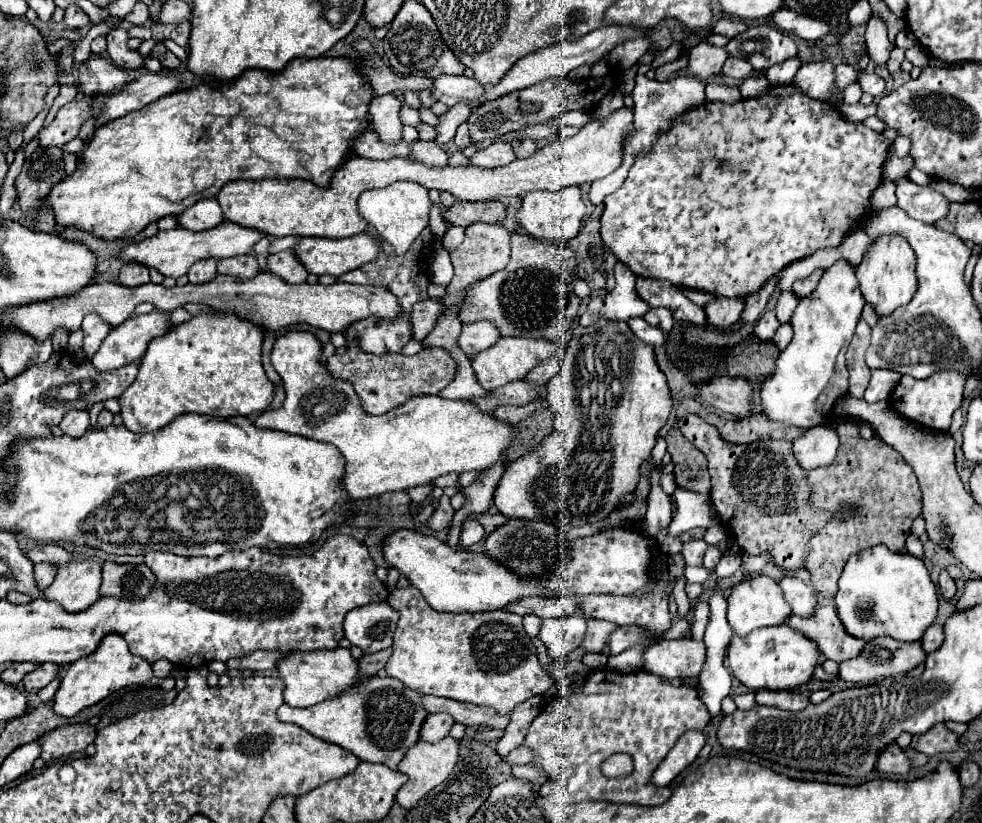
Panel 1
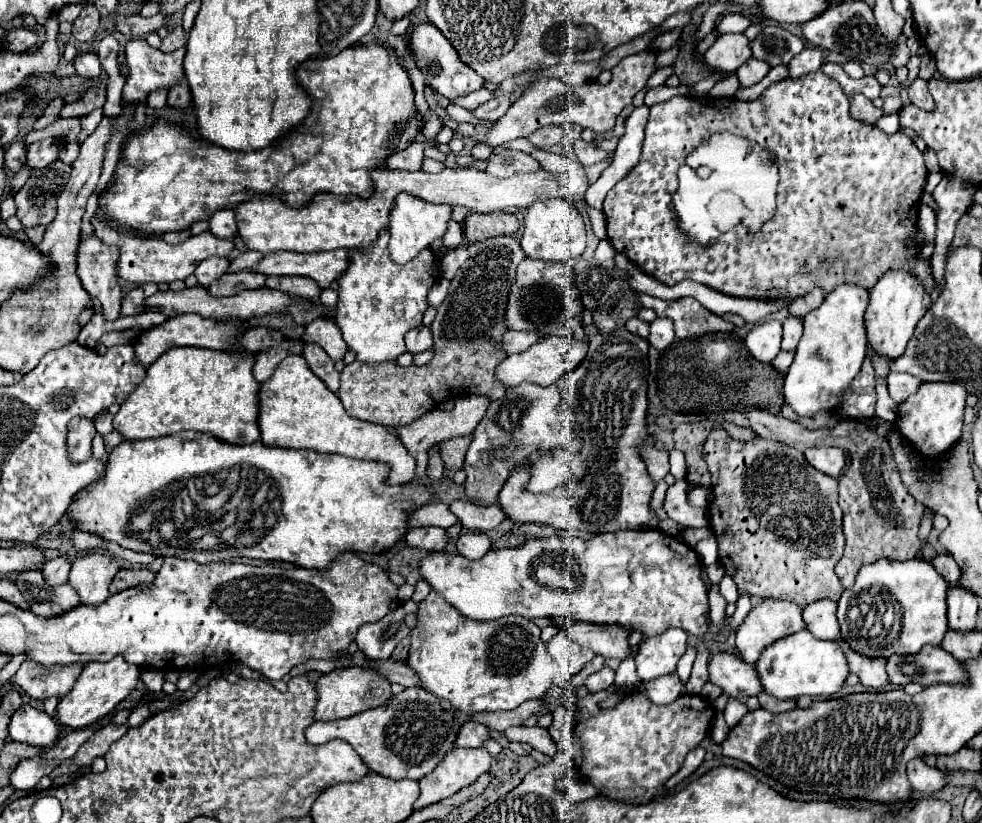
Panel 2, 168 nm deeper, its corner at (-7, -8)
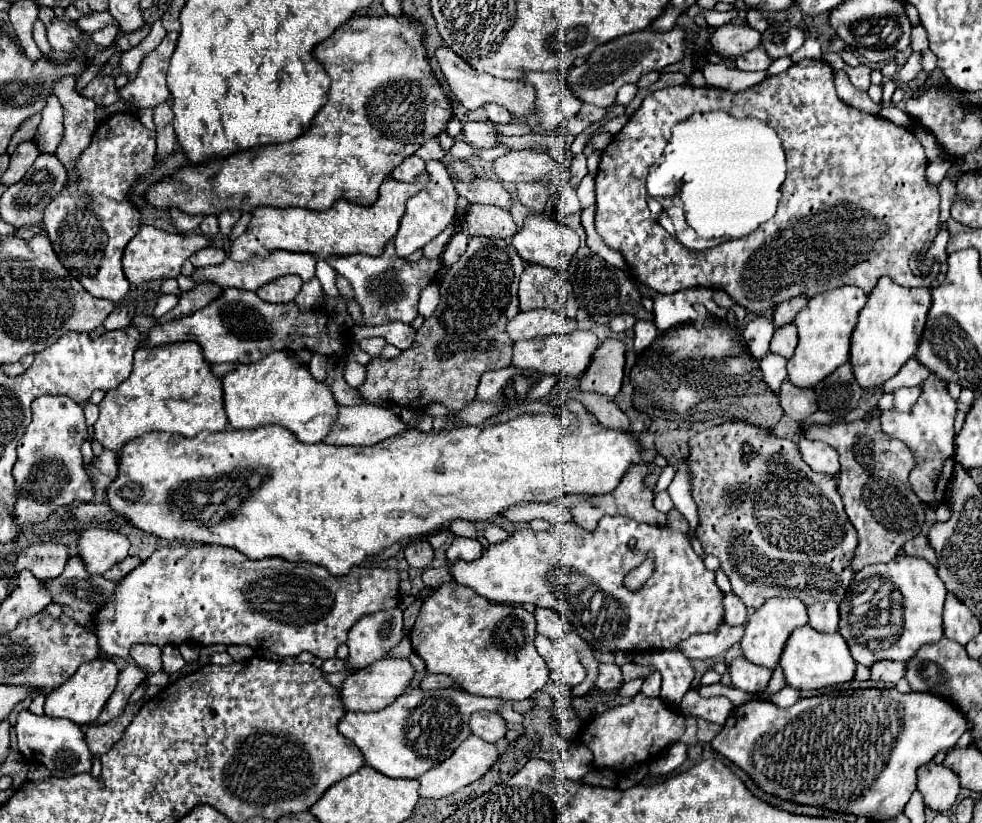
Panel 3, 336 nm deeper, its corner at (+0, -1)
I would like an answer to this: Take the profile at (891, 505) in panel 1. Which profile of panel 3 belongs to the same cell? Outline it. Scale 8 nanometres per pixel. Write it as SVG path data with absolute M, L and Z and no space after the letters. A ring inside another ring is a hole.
M877 417L859 419L853 423L813 425L809 429L801 429L801 435L831 445L841 457L839 495L843 497L845 511L859 533L859 545L851 567L859 571L865 565L887 563L897 557L905 541L919 535L925 523L925 505L909 483L909 473L915 469L911 449L897 439L885 437Z

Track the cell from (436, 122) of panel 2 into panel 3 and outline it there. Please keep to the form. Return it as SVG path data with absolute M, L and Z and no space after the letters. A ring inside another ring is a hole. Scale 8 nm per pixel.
M429 139L429 141L425 141L425 145L417 151L417 155L423 159L423 161L431 161L431 159L435 159L435 161L443 161L445 159L445 151L441 149L441 145L439 145L439 139Z

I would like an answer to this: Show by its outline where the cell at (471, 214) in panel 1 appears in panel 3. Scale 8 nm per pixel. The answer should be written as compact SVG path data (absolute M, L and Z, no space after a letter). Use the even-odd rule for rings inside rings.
M469 205L465 219L461 223L461 233L465 235L485 235L509 239L517 233L517 225L509 211L491 205Z

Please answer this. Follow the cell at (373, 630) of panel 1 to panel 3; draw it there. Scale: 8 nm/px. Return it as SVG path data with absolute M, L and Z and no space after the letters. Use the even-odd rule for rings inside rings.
M399 607L363 617L349 631L349 669L359 671L379 659L385 659L389 651L397 647L405 637L407 631L403 627L403 611Z

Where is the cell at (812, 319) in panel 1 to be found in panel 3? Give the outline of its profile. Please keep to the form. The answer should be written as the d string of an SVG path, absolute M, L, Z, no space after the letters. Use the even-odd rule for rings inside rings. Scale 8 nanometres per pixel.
M837 287L809 299L809 305L803 307L793 321L799 329L799 345L795 349L795 355L787 361L789 381L793 385L813 387L829 373L833 373L839 365L849 361L849 339L865 301L867 295L859 287Z

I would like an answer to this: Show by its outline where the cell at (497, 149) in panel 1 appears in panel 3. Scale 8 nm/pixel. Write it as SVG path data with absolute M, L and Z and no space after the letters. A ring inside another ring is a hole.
M511 151L505 157L495 159L491 169L505 183L527 183L545 181L557 171L557 163L547 153Z

